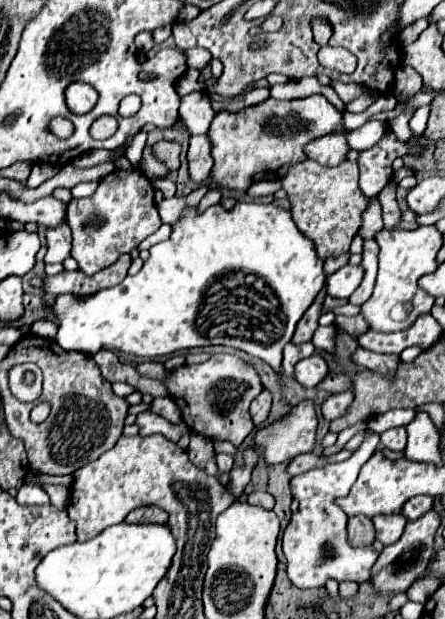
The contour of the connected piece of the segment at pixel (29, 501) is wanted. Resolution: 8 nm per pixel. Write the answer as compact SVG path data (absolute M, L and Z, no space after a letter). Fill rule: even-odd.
M23 485L17 493L19 505L49 505L49 495L39 485Z

